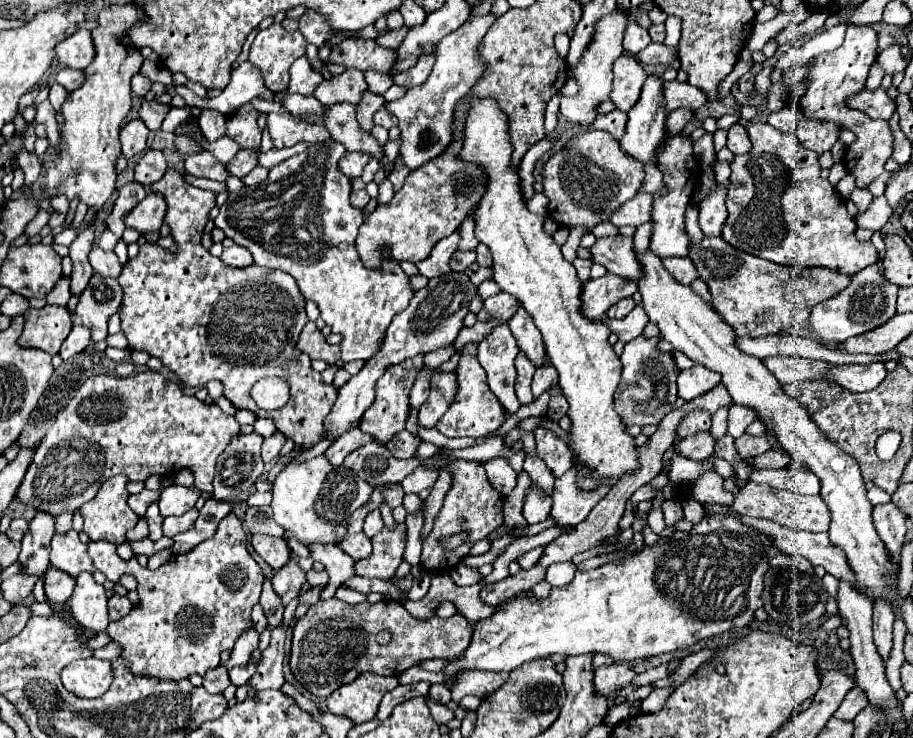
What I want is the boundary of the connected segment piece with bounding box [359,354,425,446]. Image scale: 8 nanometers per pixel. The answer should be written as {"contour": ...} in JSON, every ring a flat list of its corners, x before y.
{"contour":[[421,354,421,356,415,356,413,360,405,360,401,364,389,366,385,370,385,374,377,380,375,400,373,400,373,404,369,406,369,410,363,414,363,418,359,422,359,430,373,436,377,444,385,446,397,432,401,432,405,428,405,422,407,422,407,416,409,416,409,392,411,392,415,380,417,380,419,372,425,368,423,358,425,356]]}

